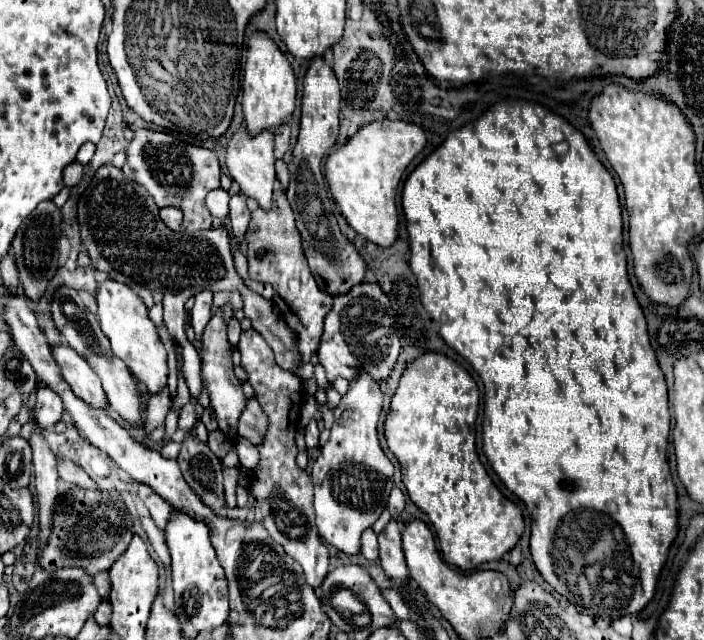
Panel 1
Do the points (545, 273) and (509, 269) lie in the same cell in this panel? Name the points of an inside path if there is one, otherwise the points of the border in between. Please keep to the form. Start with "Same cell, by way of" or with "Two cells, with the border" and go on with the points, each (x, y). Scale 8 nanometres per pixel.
Same cell, by way of (525, 279)

